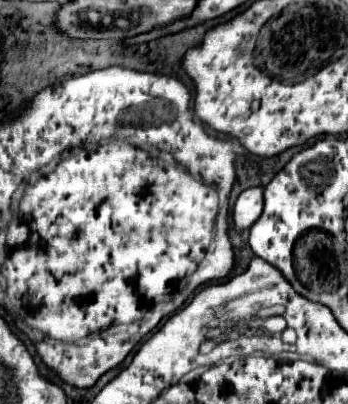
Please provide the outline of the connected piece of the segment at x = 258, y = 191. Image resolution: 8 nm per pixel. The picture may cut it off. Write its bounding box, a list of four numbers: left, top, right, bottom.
[232,187,264,231]

